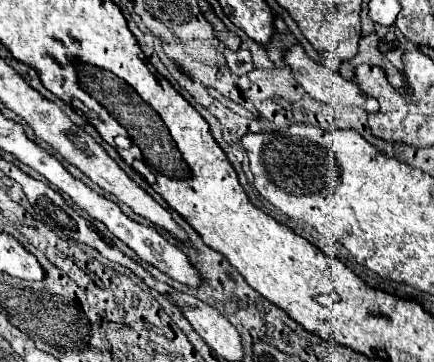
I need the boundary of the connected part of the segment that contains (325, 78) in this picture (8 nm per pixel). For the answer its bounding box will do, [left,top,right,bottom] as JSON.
[284,45,378,113]

